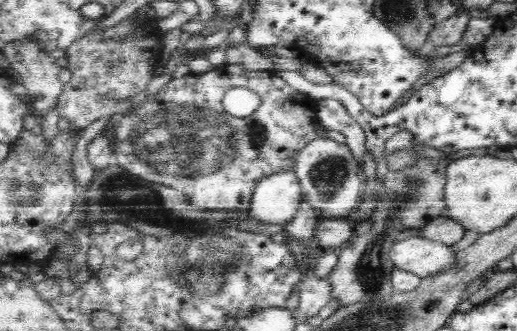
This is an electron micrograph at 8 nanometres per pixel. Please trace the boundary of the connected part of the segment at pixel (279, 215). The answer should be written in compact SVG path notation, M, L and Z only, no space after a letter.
M294 170L279 171L255 183L248 211L255 219L284 226L293 217L300 197L301 187Z

